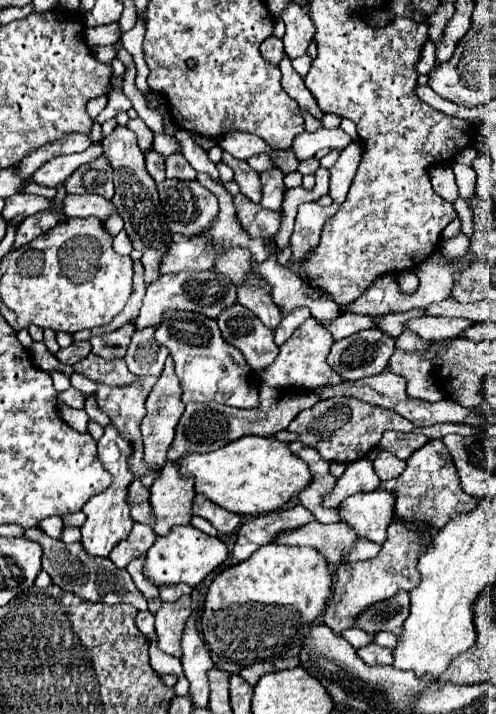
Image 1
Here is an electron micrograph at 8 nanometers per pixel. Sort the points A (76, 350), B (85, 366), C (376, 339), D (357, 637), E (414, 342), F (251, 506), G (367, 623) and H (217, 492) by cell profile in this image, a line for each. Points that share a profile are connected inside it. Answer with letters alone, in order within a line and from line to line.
A
B
C
D
E
F H
G

